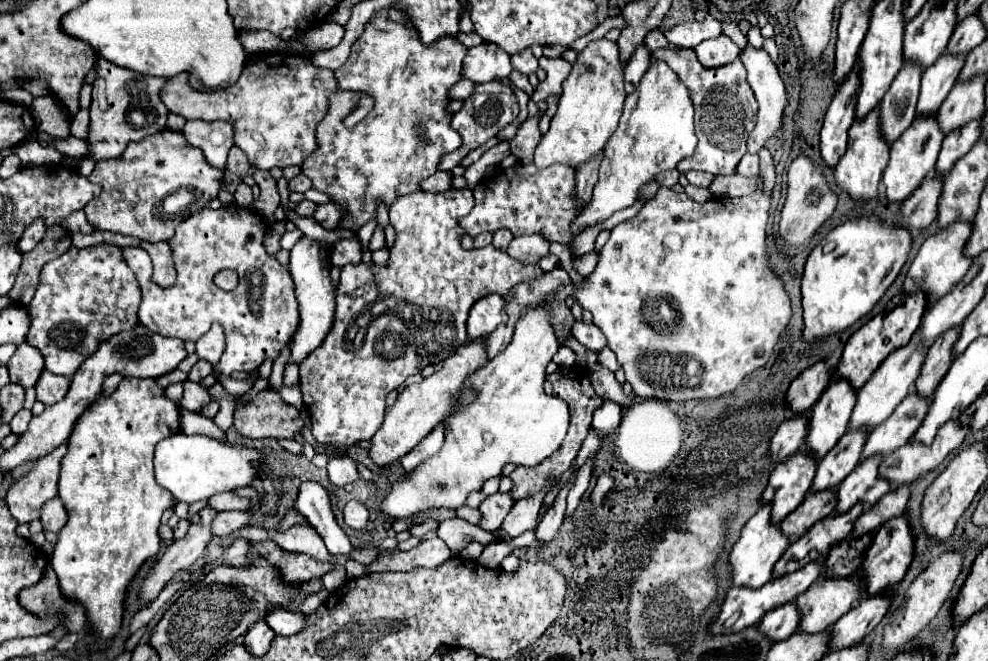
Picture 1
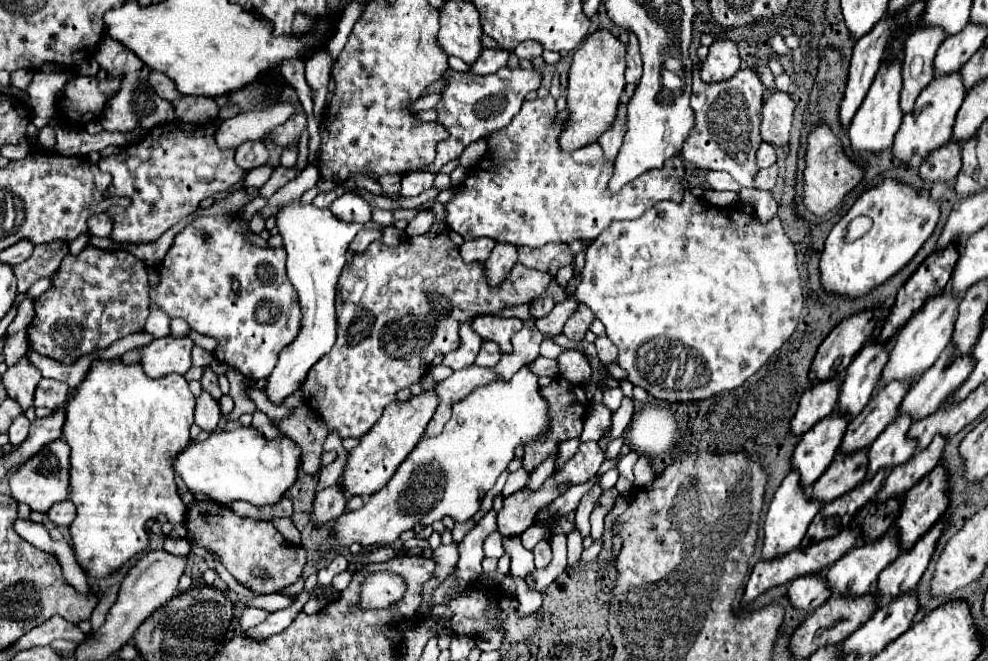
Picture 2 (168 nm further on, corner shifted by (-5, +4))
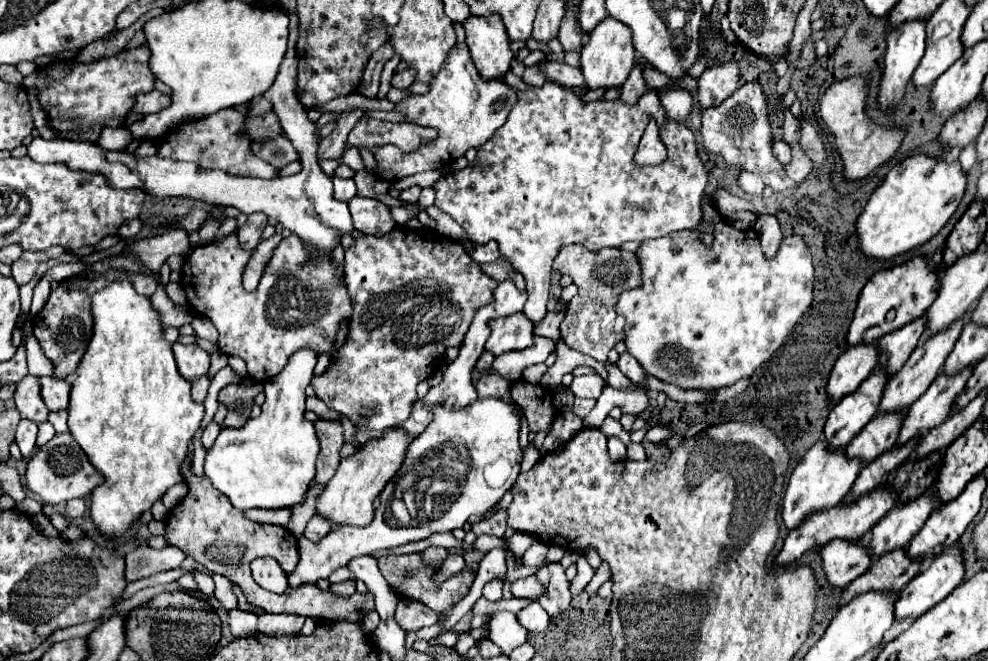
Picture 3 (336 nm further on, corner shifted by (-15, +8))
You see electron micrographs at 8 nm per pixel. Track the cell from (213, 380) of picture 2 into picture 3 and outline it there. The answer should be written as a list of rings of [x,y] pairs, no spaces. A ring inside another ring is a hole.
[[[250,383],[250,385],[226,385],[220,395],[218,395],[218,401],[228,405],[228,415],[226,415],[226,421],[224,425],[226,427],[240,427],[248,421],[250,417],[250,409],[252,409],[252,401],[254,397],[262,391],[262,385],[260,383]]]

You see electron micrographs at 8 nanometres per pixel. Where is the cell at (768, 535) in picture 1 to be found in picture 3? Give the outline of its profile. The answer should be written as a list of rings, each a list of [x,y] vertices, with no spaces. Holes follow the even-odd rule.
[[[824,439],[818,441],[802,457],[802,461],[796,465],[796,469],[790,475],[788,489],[786,489],[784,503],[782,503],[782,521],[784,521],[786,529],[794,531],[810,515],[836,507],[836,503],[840,503],[842,497],[850,491],[860,469],[862,469],[860,461],[844,461],[844,449],[836,451],[836,453],[828,453]]]

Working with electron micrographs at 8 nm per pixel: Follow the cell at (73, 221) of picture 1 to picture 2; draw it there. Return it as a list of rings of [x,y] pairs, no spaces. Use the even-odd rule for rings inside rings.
[[[100,213],[100,215],[94,215],[90,217],[88,221],[88,227],[90,227],[90,235],[98,235],[98,237],[108,237],[112,233],[112,217],[108,213]]]

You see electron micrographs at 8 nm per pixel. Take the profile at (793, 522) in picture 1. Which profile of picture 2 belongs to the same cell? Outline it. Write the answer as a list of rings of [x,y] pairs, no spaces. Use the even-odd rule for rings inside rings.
[[[868,447],[862,453],[850,453],[850,457],[834,457],[832,465],[812,485],[812,497],[828,503],[848,491],[852,491],[866,477]]]

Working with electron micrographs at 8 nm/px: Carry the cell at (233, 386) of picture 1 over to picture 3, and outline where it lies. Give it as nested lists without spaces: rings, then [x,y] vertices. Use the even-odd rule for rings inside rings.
[[[198,315],[198,317],[192,319],[192,327],[194,327],[194,331],[196,331],[196,335],[198,335],[200,339],[208,339],[208,341],[216,343],[218,331],[216,331],[216,327],[214,327],[208,319],[204,319],[204,317]]]

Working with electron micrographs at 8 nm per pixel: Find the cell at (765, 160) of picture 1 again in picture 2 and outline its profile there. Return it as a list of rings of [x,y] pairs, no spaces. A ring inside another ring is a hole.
[[[742,187],[740,190],[740,199],[748,199],[748,201],[754,201],[756,203],[756,217],[762,223],[770,221],[776,215],[776,211],[778,211],[778,203],[774,201],[774,197],[772,197],[770,191]]]

